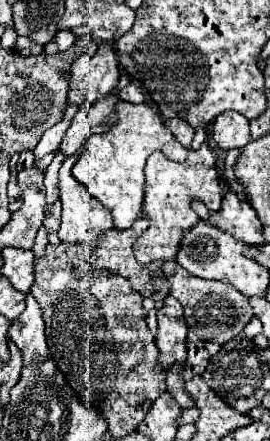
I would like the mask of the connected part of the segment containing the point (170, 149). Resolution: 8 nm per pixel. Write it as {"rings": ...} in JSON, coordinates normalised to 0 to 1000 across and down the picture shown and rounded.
{"rings":[[[437,231],[430,240],[437,254],[437,277],[393,299],[393,304],[341,304],[311,322],[311,345],[296,349],[289,367],[267,381],[267,399],[333,435],[341,449],[378,458],[393,472],[415,476],[422,490],[422,517],[430,522],[467,522],[481,517],[511,494],[526,494],[526,454],[533,454],[533,372],[548,354],[578,340],[600,340],[600,349],[622,363],[674,367],[696,354],[696,336],[681,336],[659,317],[644,317],[637,299],[607,286],[600,263],[548,236],[481,236],[481,231]]]}

